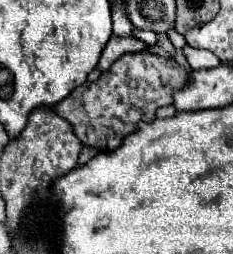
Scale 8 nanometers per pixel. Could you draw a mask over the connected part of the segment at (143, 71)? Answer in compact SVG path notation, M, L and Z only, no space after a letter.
M150 51L124 53L98 81L76 87L66 99L54 105L54 111L72 125L74 135L82 145L110 151L116 149L126 135L136 131L138 121L150 123L156 119L160 107L172 105L172 93L182 87L186 79L188 71L174 59L158 57Z

